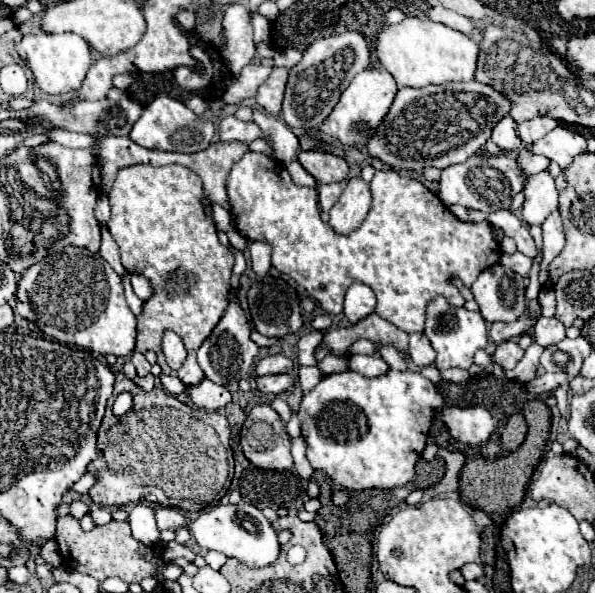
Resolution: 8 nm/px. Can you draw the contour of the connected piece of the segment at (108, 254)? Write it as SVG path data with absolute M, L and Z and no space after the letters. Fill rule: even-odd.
M101 226L101 250L99 250L99 254L103 256L103 260L107 260L107 262L111 264L111 268L113 268L119 276L125 274L125 268L123 268L121 262L119 262L119 248L117 248L115 240L111 238L111 234L109 234L109 230L107 230L105 226Z

